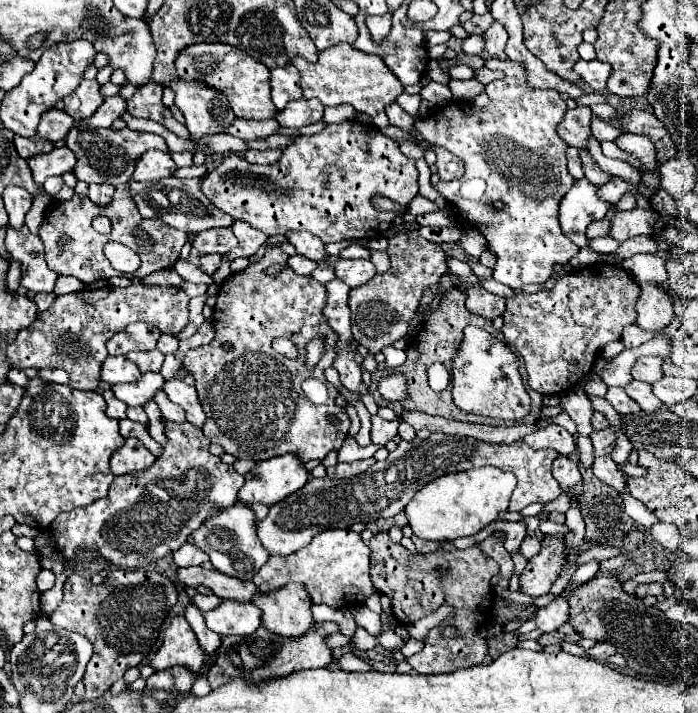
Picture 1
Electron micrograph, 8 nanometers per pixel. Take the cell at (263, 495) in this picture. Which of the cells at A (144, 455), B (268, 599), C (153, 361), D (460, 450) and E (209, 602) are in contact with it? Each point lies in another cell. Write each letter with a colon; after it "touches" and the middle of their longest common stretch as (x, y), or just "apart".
A: apart
B: apart
C: apart
D: touches (290, 493)
E: apart

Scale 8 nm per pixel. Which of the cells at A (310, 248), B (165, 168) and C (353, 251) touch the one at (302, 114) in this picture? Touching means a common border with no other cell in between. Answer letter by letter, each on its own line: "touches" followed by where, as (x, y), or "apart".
A: apart
B: apart
C: apart

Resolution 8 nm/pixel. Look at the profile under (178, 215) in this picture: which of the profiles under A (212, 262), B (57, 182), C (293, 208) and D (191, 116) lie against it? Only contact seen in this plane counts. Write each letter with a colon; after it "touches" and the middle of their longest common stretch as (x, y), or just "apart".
A: apart
B: apart
C: touches (213, 203)
D: apart

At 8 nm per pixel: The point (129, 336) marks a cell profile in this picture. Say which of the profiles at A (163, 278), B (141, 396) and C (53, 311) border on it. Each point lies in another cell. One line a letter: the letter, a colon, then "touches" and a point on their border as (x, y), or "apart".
A: apart
B: apart
C: touches (126, 326)

